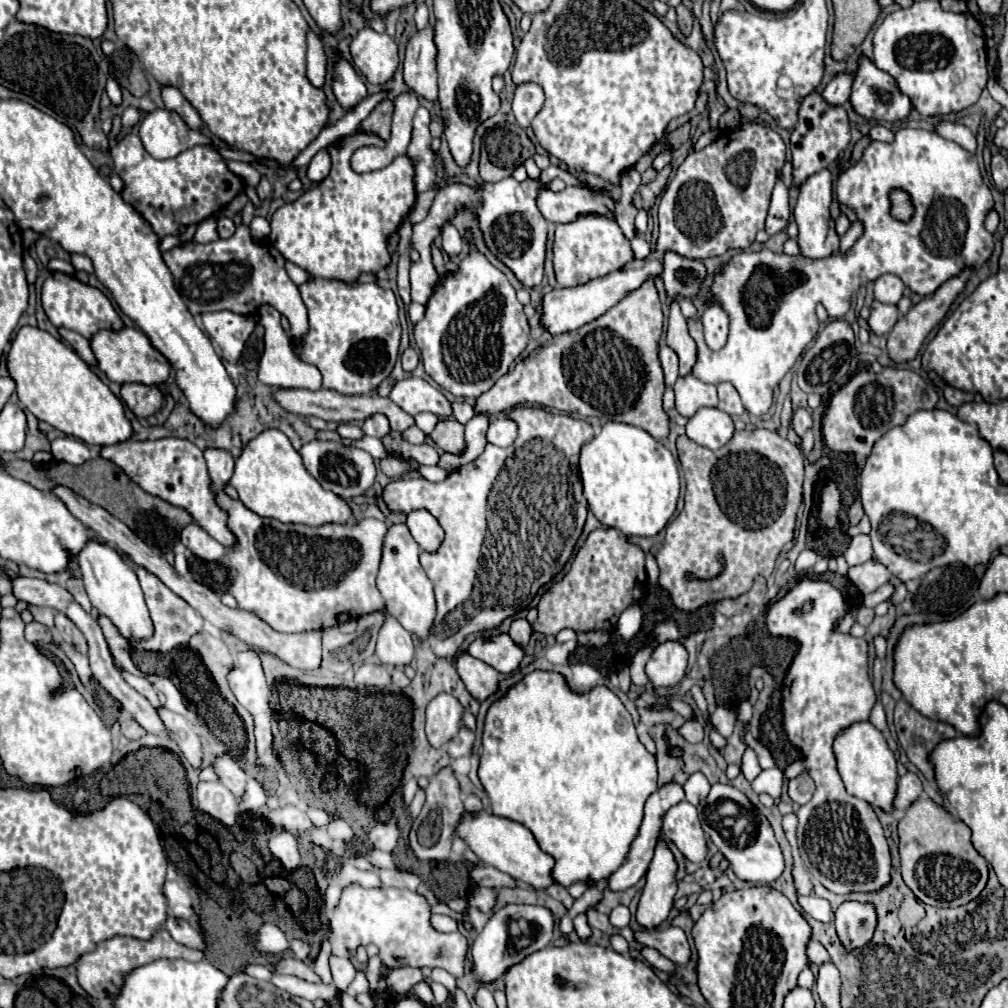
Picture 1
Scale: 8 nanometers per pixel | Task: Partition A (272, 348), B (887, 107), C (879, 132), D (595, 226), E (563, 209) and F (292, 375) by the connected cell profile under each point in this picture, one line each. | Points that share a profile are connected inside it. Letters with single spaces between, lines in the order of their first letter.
A F
B
C
D
E

